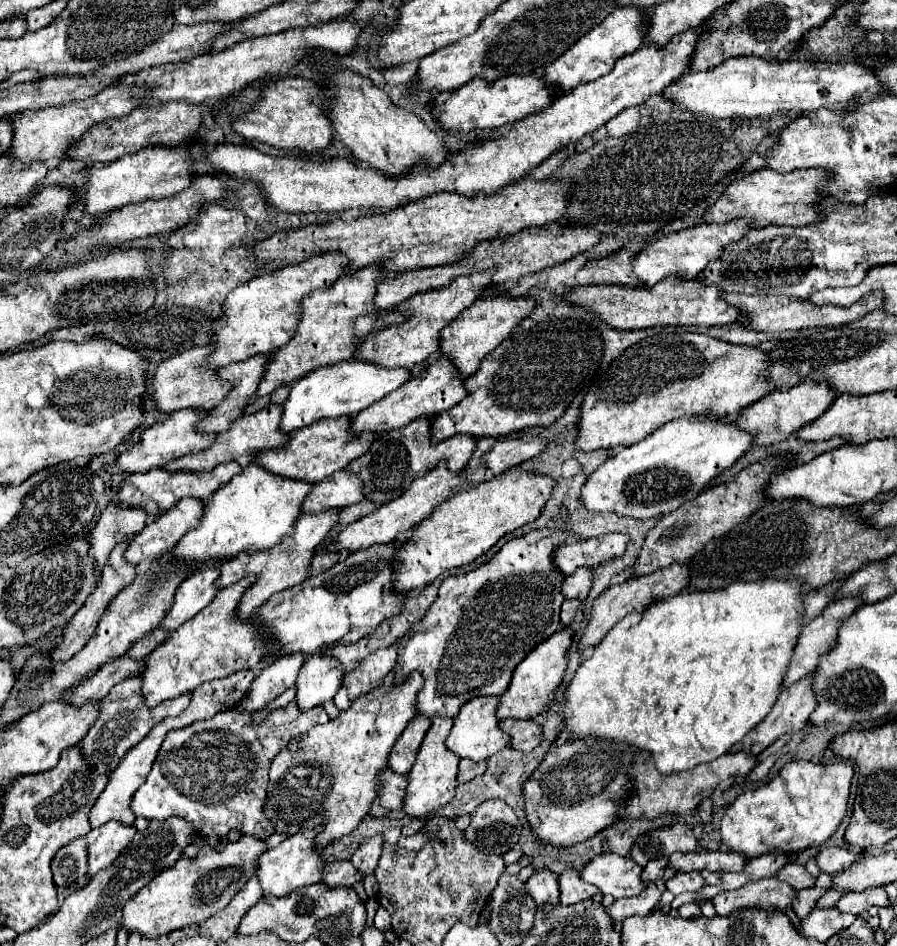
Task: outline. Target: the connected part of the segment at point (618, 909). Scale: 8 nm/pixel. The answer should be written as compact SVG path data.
M650 883L638 897L628 897L628 899L614 901L612 905L608 905L604 909L606 909L606 915L612 919L612 923L620 925L626 917L648 915L658 901L660 901L660 891L656 889L654 883Z

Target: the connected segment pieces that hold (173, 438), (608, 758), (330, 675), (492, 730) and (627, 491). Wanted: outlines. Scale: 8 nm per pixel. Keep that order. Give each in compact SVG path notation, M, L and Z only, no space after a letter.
M176 411L176 415L170 415L168 419L154 423L152 427L148 427L142 433L138 443L130 445L126 451L122 451L114 463L104 465L104 471L110 475L114 475L114 473L144 473L154 467L162 467L164 463L168 463L172 459L184 457L192 451L202 451L204 447L210 447L212 439L216 435L212 435L212 433L196 435L192 431L192 423L196 423L196 411Z
M584 739L584 743L564 743L552 749L522 787L524 813L532 833L544 845L570 847L590 839L616 819L616 807L628 791L624 771L636 755L634 747Z
M312 655L304 661L296 679L296 705L300 711L310 711L316 705L330 701L342 685L342 671L336 659Z
M480 697L468 701L464 707L460 707L460 713L454 719L454 727L446 739L446 747L456 753L462 759L472 759L472 761L484 761L496 751L504 749L508 745L508 735L498 729L498 719L496 719L496 705L498 697Z
M676 419L654 433L644 437L640 443L630 447L620 447L612 457L608 457L584 483L580 503L590 513L616 513L620 517L648 519L672 513L676 507L700 495L700 491L714 479L720 471L732 467L740 455L750 447L750 435L736 429L726 421L710 419Z

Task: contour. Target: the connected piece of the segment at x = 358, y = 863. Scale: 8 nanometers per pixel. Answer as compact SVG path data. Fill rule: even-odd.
M376 835L376 837L368 839L360 849L356 849L356 853L352 855L350 861L362 877L368 877L374 873L378 859L380 859L380 853L382 853L382 843L384 843L382 835Z

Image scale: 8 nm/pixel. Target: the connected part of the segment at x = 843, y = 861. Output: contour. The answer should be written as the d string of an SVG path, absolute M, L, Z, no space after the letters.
M824 847L816 855L816 865L820 867L822 873L828 873L828 875L848 869L854 861L856 861L856 853L842 847Z

